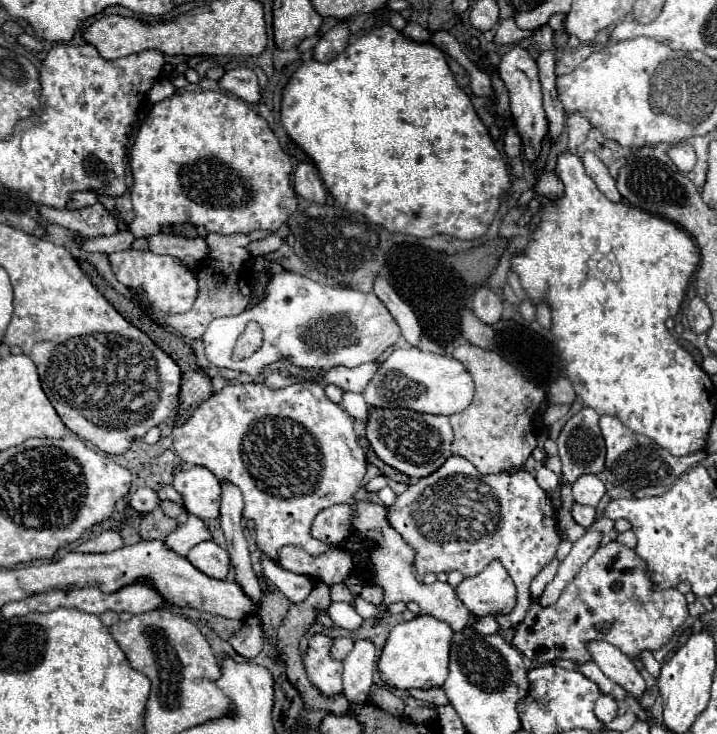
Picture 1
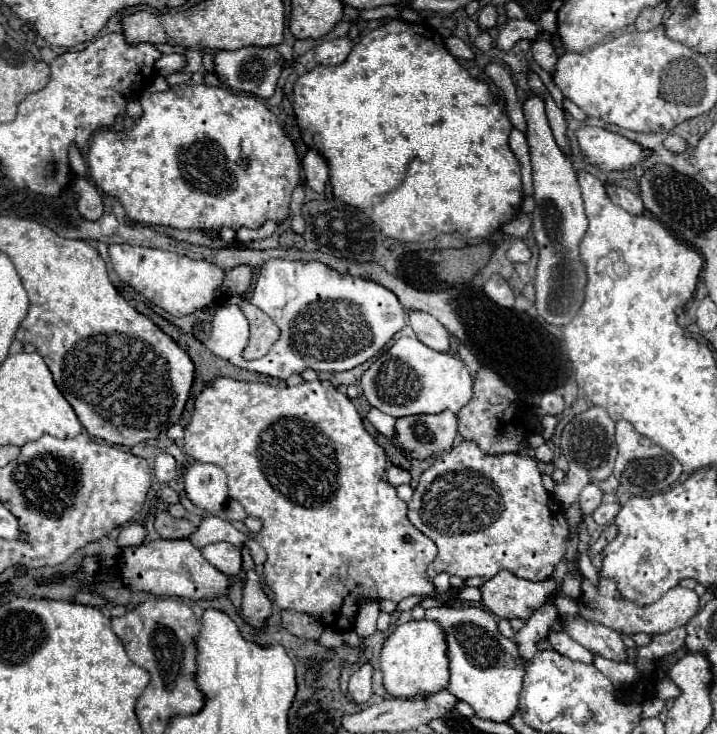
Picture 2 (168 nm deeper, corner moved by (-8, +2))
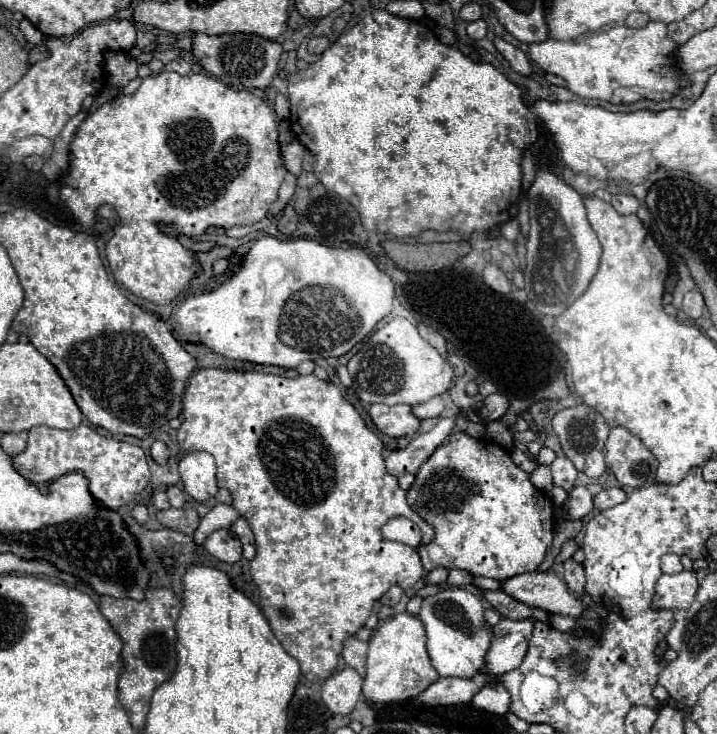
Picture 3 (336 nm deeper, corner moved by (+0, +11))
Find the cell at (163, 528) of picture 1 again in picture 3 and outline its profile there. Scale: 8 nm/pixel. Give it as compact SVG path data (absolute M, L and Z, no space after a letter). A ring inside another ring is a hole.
M167 508L167 510L159 510L157 512L157 520L171 528L177 530L181 534L193 534L199 526L199 514L193 508Z

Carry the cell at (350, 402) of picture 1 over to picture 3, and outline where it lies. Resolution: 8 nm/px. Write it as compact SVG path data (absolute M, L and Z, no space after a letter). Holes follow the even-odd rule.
M371 404L369 416L383 434L393 436L393 438L413 436L421 424L421 420L411 414L411 406Z

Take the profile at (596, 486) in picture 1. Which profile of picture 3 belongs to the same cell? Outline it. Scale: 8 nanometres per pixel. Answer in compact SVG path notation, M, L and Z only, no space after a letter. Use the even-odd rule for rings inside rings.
M575 486L569 492L569 508L567 508L567 516L571 520L579 520L583 516L587 516L593 510L593 496L589 494L587 486Z

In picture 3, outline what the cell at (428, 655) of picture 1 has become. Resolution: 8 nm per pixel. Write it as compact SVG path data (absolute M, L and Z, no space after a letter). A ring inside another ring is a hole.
M403 612L385 620L369 640L363 696L369 702L385 706L385 704L405 702L409 698L415 698L429 684L433 684L439 678L439 674L431 666L425 640L427 640L425 628L417 616Z

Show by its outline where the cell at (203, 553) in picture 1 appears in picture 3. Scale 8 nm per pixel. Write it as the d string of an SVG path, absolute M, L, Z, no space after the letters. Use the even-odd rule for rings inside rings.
M217 530L209 534L203 546L211 556L215 556L221 562L233 564L241 558L241 542L233 536L231 530Z

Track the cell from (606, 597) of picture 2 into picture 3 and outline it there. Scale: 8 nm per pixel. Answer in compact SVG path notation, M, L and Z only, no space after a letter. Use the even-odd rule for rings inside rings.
M679 572L673 576L663 574L657 580L655 596L653 596L653 610L677 610L677 608L689 608L695 600L699 584L695 578L695 572Z

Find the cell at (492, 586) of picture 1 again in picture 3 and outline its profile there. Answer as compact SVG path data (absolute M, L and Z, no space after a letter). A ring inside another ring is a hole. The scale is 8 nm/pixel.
M553 570L517 574L499 584L501 592L529 608L543 608L549 614L571 618L581 618L585 614L585 606L569 592L563 578Z

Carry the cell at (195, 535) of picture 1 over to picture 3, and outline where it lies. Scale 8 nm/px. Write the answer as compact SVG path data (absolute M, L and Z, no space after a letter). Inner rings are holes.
M239 518L237 522L233 522L233 524L229 526L229 530L241 540L243 558L253 560L253 556L255 556L255 540L253 540L253 532L251 532L249 524L247 524L243 518Z

